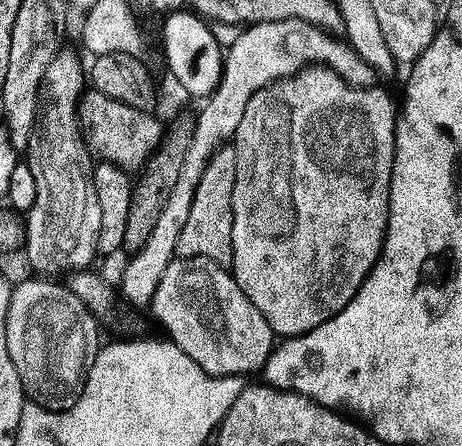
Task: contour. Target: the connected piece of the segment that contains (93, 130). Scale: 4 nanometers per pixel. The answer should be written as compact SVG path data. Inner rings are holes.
M95 91L85 92L80 103L80 127L89 150L101 162L129 171L143 170L164 142L165 126L160 126L159 119L152 115Z

